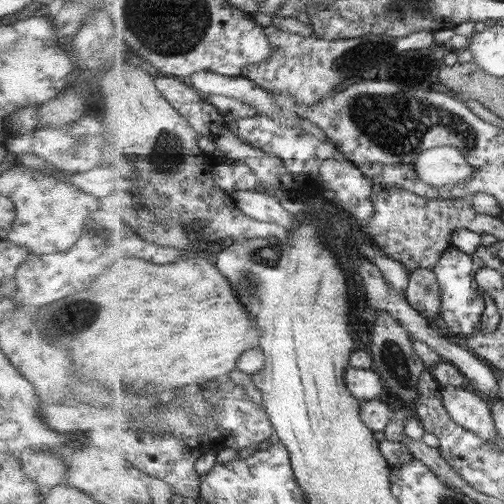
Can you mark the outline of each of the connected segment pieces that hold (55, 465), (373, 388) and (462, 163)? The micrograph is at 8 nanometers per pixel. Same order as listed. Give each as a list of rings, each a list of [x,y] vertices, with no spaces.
[[[25,451],[16,458],[23,474],[36,484],[38,491],[46,495],[51,488],[59,485],[66,466],[61,458],[41,451]]]
[[[350,367],[345,371],[347,388],[362,401],[385,400],[386,386],[381,376],[374,370]]]
[[[437,147],[423,151],[415,160],[414,169],[423,182],[434,188],[463,184],[476,171],[466,154],[457,147]]]

